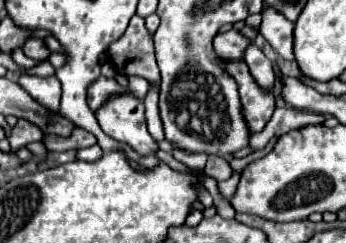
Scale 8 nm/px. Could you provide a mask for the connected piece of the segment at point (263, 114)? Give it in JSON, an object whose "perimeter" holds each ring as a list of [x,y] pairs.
{"perimeter":[[[224,61],[224,71],[232,75],[234,81],[238,83],[242,115],[248,125],[248,131],[252,135],[262,131],[276,109],[274,91],[266,91],[256,83],[246,61],[228,61],[228,63]]]}

